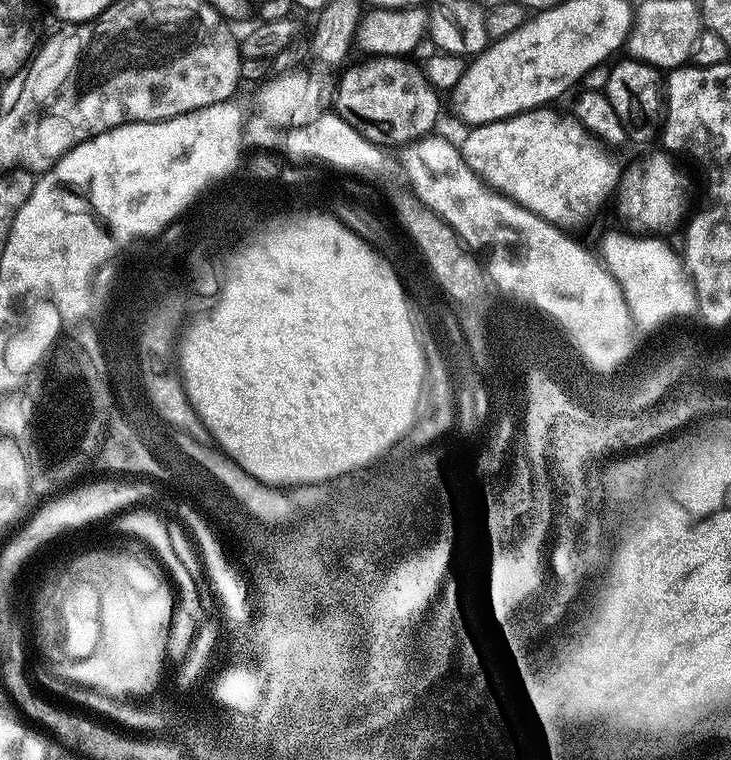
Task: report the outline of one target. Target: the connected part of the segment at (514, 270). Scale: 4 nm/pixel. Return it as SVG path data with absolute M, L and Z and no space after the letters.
M429 134L421 140L415 140L399 153L408 174L407 183L422 203L433 210L434 214L448 217L450 226L465 245L487 249L486 259L492 262L492 275L500 287L521 299L547 307L548 312L563 320L564 326L572 332L577 344L583 349L584 356L591 360L592 365L599 369L615 368L621 363L628 352L632 351L635 334L629 319L632 311L616 279L608 273L608 267L595 251L592 252L584 244L579 244L572 236L567 236L563 227L551 224L538 214L526 210L521 204L495 192L491 186L481 180L480 175L464 161L464 153L448 140L437 134Z

